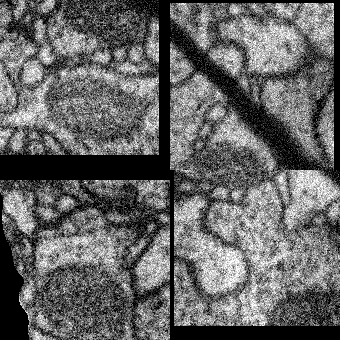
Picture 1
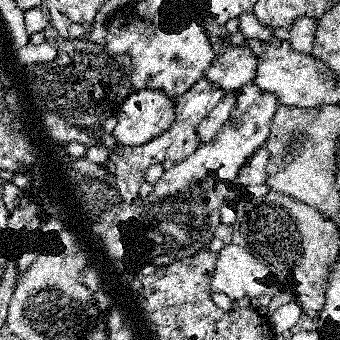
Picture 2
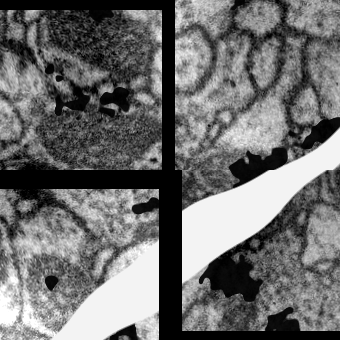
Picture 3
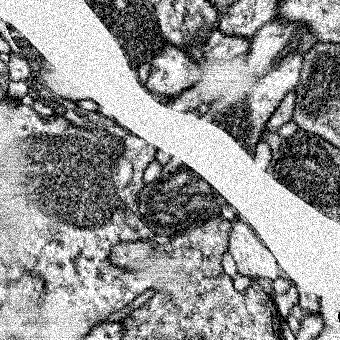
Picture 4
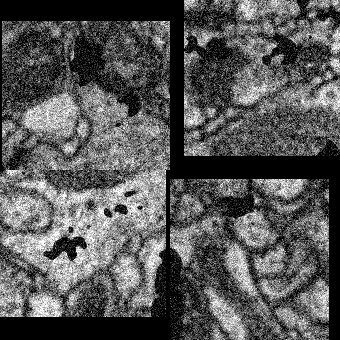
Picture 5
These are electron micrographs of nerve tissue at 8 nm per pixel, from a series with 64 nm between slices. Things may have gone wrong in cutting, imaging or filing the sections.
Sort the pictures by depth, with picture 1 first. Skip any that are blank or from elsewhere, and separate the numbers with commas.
1, 3, 2, 4, 5

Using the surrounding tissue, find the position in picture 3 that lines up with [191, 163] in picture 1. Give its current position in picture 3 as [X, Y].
[192, 165]

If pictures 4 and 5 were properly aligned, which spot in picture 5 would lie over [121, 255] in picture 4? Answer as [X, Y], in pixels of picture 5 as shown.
[29, 208]

